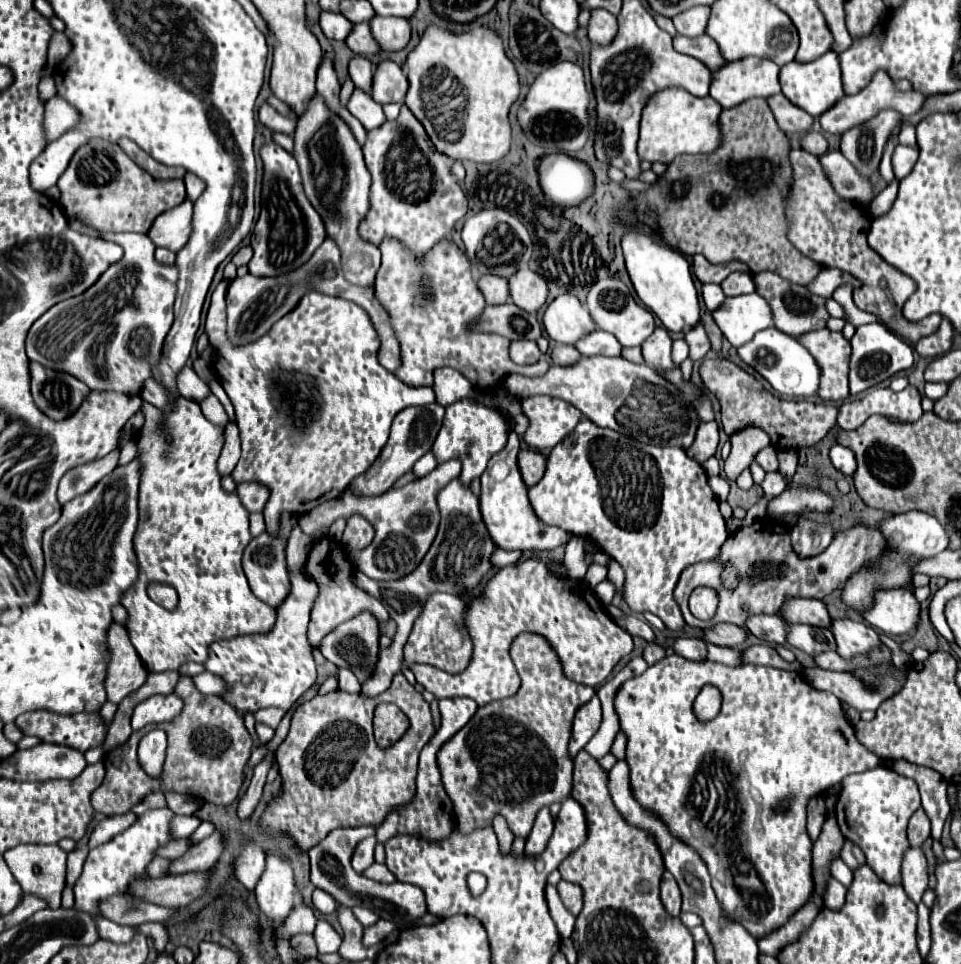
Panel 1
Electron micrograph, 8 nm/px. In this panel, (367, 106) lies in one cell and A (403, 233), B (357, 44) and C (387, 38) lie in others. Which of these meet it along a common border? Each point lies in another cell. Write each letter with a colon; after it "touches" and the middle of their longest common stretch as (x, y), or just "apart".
A: touches (377, 126)
B: apart
C: apart

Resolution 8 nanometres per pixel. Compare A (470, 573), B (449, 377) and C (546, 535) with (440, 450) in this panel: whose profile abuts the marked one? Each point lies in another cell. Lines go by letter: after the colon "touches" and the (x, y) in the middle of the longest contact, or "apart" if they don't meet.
A: touches (463, 482)
B: touches (459, 400)
C: touches (495, 454)

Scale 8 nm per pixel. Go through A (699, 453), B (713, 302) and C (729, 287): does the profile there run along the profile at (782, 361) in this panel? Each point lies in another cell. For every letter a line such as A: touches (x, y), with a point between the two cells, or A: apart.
A: apart
B: apart
C: apart

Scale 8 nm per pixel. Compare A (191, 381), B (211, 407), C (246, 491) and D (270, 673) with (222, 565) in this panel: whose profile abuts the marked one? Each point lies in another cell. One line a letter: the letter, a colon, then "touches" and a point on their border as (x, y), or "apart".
A: touches (189, 398)
B: touches (206, 418)
C: touches (242, 503)
D: touches (241, 635)

